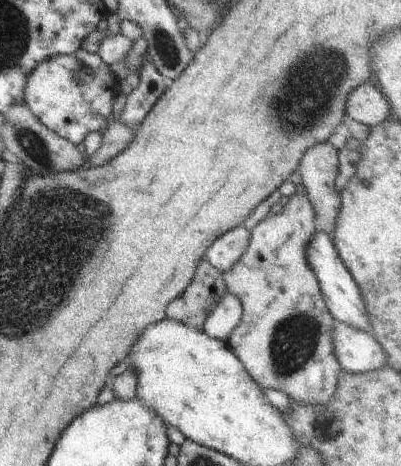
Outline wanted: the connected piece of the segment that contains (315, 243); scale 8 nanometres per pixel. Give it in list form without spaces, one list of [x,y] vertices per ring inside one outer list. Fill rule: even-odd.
[[[324,231],[315,232],[306,245],[306,258],[307,265],[309,265],[319,282],[323,301],[326,303],[327,309],[331,312],[335,322],[345,323],[351,329],[361,329],[365,333],[372,334],[371,323],[369,323],[371,319],[367,315],[359,286],[355,283],[353,276],[340,258],[332,237]]]

